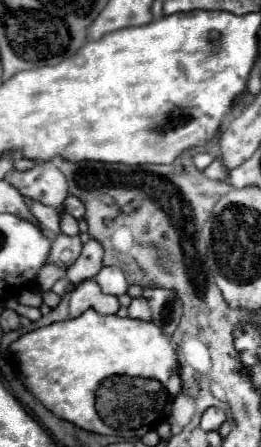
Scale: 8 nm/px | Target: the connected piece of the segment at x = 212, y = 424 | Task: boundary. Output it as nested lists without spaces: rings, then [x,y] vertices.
[[[209,407],[201,417],[201,429],[203,431],[217,431],[225,421],[225,411],[217,407]]]

